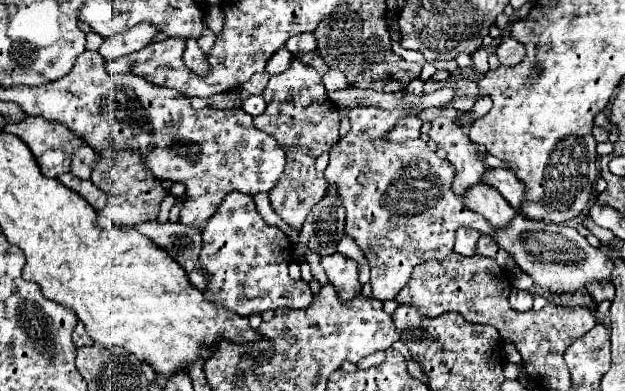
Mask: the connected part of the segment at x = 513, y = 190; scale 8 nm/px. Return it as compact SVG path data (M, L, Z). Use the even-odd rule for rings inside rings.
M492 168L490 172L484 174L484 182L488 182L492 188L496 188L512 204L512 208L518 214L522 214L522 210L520 210L522 202L520 200L526 198L524 196L526 186L522 186L522 182L512 172L508 172L504 168Z

